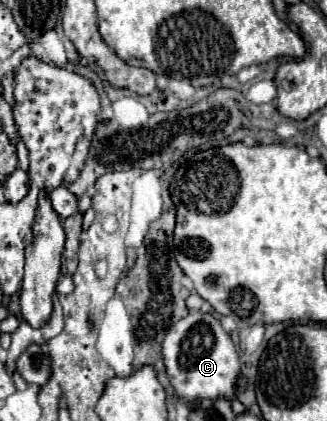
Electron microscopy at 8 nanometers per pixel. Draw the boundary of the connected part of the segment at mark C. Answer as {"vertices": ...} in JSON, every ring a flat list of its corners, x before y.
{"vertices":[[190,311,182,321,174,323,162,343,166,375,178,397,186,397,192,405,196,397,216,399,224,395,234,399,234,381,240,375,240,359,230,335,222,329,220,321,202,311]]}

